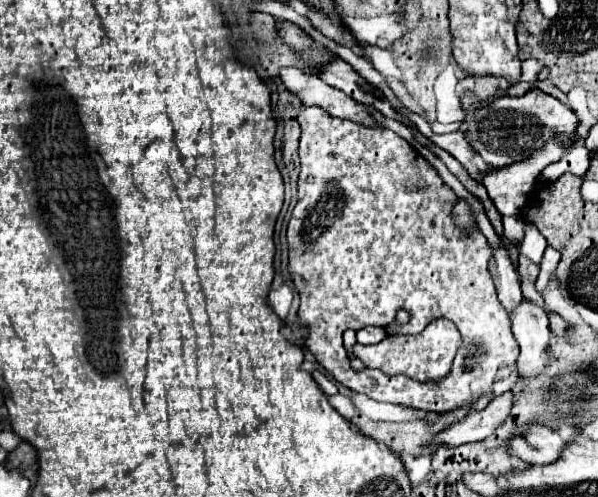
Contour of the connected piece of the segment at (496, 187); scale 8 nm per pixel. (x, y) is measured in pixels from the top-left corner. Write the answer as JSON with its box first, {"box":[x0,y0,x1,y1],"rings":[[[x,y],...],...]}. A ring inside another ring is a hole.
{"box":[481,130,581,216],"rings":[[[575,130],[573,134],[557,132],[551,140],[547,140],[539,150],[535,150],[529,158],[521,160],[519,164],[511,164],[511,166],[507,166],[507,168],[491,168],[491,170],[483,176],[481,182],[485,184],[485,188],[487,188],[487,192],[489,192],[489,198],[495,202],[495,208],[497,208],[503,216],[513,216],[513,214],[517,214],[517,212],[523,208],[527,196],[531,194],[533,184],[535,184],[533,180],[537,180],[539,172],[541,172],[547,164],[557,162],[557,160],[579,140],[579,136],[581,136],[579,130]]]}

